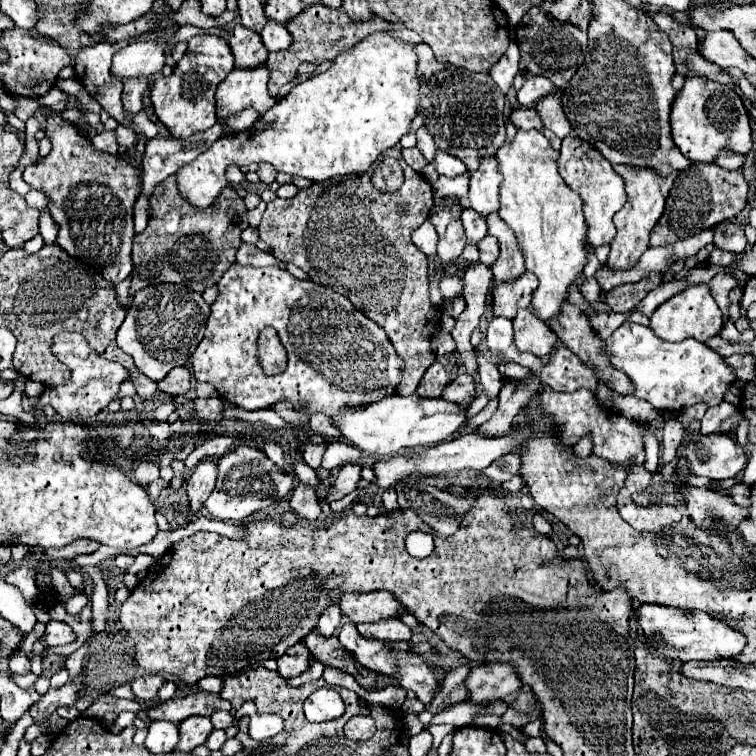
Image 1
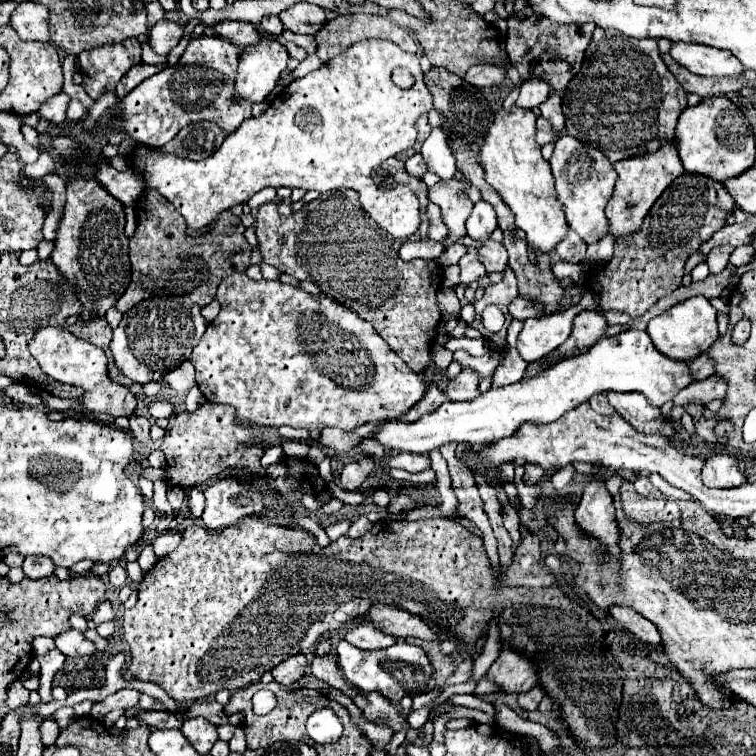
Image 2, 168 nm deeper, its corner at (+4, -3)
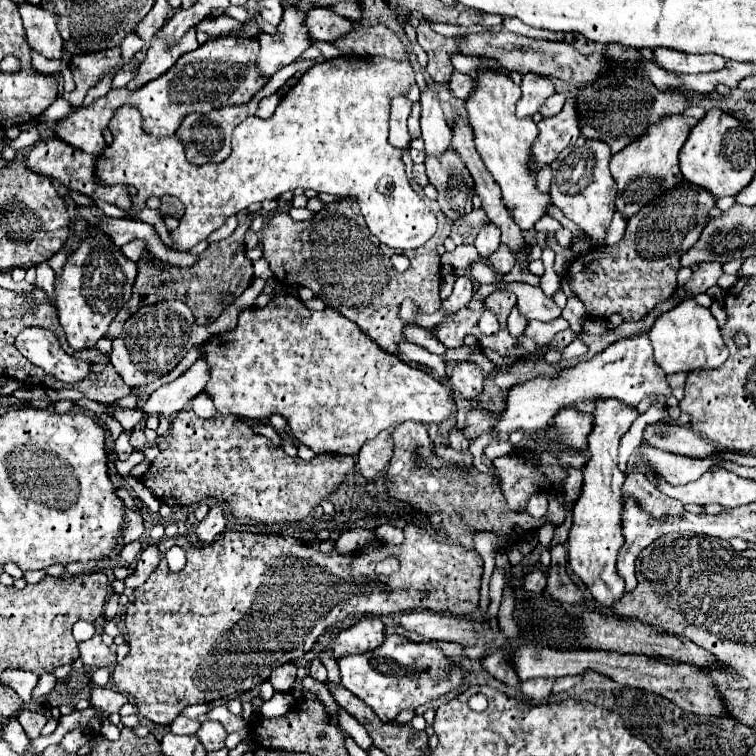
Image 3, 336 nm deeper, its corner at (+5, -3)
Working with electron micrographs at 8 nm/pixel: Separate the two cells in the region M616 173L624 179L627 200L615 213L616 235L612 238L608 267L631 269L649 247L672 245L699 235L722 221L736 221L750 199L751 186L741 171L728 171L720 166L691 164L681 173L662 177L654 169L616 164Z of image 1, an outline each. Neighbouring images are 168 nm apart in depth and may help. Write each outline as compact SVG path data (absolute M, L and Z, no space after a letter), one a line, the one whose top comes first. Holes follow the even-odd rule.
M616 164L614 169L624 179L627 200L613 218L616 235L609 244L611 250L607 264L612 270L628 270L635 267L641 255L648 250L650 232L664 212L669 189L671 189L676 175L662 177L654 169L636 167L635 165Z
M691 164L675 176L669 189L664 212L650 232L649 247L672 245L677 241L699 235L722 221L736 221L750 199L751 186L741 171L728 171L720 166Z

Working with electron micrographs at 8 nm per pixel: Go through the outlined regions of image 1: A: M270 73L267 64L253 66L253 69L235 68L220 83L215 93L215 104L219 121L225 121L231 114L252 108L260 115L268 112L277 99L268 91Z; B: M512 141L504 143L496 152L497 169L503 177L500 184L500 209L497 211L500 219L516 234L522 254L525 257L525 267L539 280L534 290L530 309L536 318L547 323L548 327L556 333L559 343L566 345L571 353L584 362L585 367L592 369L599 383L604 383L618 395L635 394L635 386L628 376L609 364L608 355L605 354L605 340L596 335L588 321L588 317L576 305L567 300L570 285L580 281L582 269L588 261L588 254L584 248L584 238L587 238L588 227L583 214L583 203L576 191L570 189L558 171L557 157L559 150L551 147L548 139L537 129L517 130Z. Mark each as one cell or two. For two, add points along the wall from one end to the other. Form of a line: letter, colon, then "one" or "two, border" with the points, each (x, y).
A: one
B: two, border (566, 300), (559, 308), (559, 313), (546, 322)

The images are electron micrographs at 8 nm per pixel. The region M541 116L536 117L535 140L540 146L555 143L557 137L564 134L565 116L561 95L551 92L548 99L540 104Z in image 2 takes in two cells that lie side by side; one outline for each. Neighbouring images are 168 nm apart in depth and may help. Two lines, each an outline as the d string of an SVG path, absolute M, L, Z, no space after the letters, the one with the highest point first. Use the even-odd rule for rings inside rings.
M551 92L548 99L540 104L540 114L546 118L547 122L552 125L552 131L555 137L561 137L564 134L565 116L563 114L561 95Z
M542 115L536 117L535 124L535 140L536 143L540 144L540 146L546 143L555 143L555 137L552 131L552 125L547 122L546 118L543 118Z

